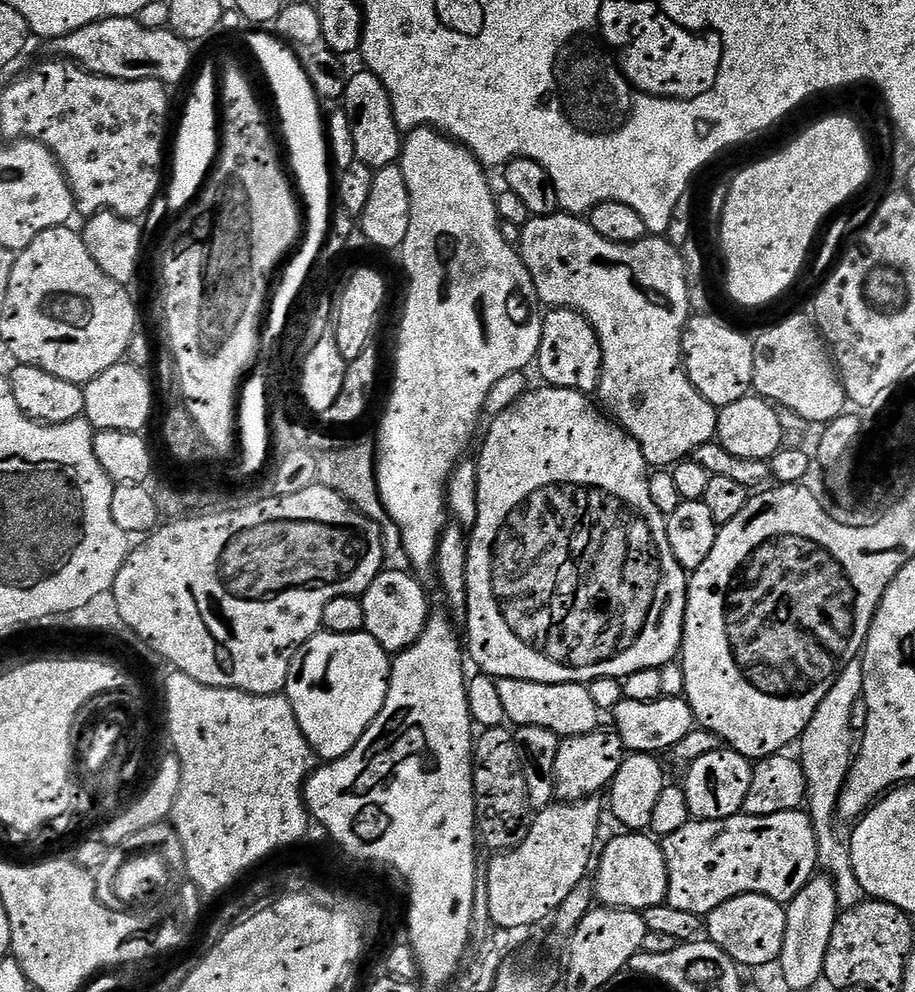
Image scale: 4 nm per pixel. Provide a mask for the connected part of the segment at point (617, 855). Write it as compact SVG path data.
M648 834L622 835L626 836L614 837L605 846L604 853L603 848L599 853L594 868L594 896L605 908L628 908L642 914L650 906L658 906L668 899L668 867L664 849Z

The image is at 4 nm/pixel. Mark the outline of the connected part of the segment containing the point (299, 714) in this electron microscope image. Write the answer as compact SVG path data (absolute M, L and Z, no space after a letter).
M321 630L296 649L286 695L302 734L321 761L331 762L354 750L386 702L389 671L389 653L366 631L334 634Z

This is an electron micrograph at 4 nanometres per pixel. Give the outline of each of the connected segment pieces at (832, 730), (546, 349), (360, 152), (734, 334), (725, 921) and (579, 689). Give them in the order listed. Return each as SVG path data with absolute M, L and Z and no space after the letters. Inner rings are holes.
M854 659L842 670L842 674L838 674L834 686L830 686L830 694L826 694L826 698L818 702L814 718L810 718L798 741L798 759L804 768L808 783L806 811L812 817L816 835L816 863L832 877L841 909L853 908L865 899L862 886L858 882L858 874L854 874L849 841L845 837L843 840L836 829L838 813L842 807L840 795L845 795L848 771L852 769L854 759L854 702L861 700L863 695L864 665L859 659Z
M554 308L543 313L540 321L542 338L536 351L534 368L540 371L545 385L585 394L599 389L602 374L602 346L596 331L581 312L572 308Z
M367 70L352 72L347 77L342 111L348 116L348 129L352 135L352 145L356 151L355 159L361 160L372 169L384 168L395 164L402 151L402 130L397 126L390 94L380 79Z
M716 314L693 315L684 327L684 337L680 343L680 351L684 353L684 369L698 394L706 398L719 410L738 402L753 391L754 350L753 337L731 328Z
M753 892L730 898L730 902L722 902L722 906L708 913L706 936L745 969L760 968L763 964L775 965L779 961L782 942L786 938L785 905Z
M497 679L498 694L502 698L502 710L513 725L529 724L546 726L561 738L581 736L601 727L602 711L591 698L591 690L582 684L539 684L529 680Z

